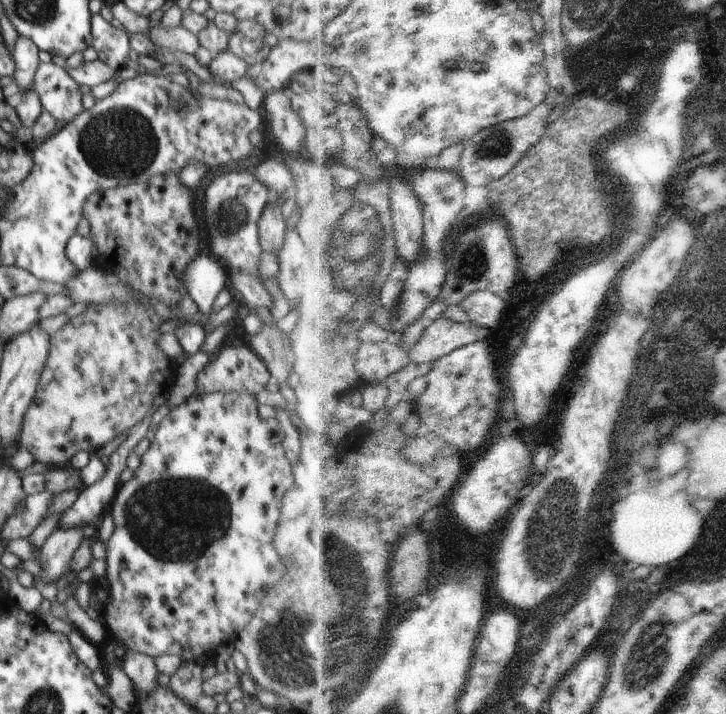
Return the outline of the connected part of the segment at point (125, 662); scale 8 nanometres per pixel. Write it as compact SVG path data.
M128 650L126 656L122 659L122 670L133 682L137 692L150 694L160 686L155 659L147 654Z

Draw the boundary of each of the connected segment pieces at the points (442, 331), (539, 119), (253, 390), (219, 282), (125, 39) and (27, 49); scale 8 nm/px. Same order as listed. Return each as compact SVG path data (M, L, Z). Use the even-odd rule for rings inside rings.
M442 315L424 330L417 344L409 351L412 362L434 363L452 354L456 349L475 343L478 334L474 332L474 326L476 326L474 321L454 322Z
M544 102L527 116L492 126L467 142L467 148L461 161L461 176L468 185L490 187L490 184L505 178L537 146L547 134L548 118L553 107Z
M227 341L215 354L212 362L196 374L196 392L205 395L244 391L256 395L272 387L273 379L266 364L248 344L238 343L235 346Z
M202 252L186 266L182 274L188 297L196 302L198 310L209 319L213 314L211 308L216 296L228 285L230 272L216 256L210 258L208 252Z
M100 14L90 16L90 34L92 48L96 50L98 59L105 62L117 73L130 59L130 39L125 29L118 29L107 22Z
M18 36L11 57L16 64L13 76L14 82L18 84L21 90L33 88L35 74L41 63L38 52L38 46L30 38Z

